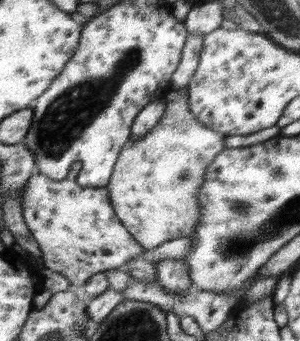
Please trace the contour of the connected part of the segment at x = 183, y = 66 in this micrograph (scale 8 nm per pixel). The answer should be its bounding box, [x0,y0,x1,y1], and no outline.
[170,34,204,90]

